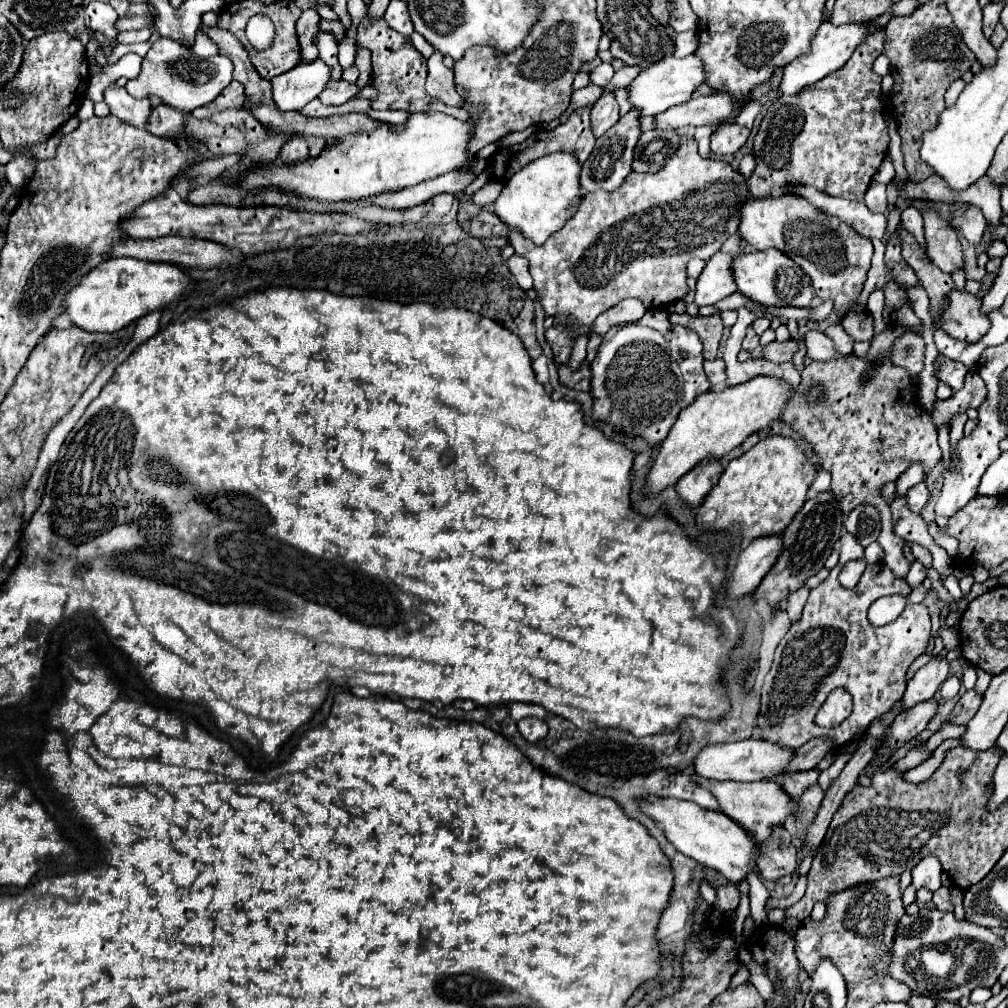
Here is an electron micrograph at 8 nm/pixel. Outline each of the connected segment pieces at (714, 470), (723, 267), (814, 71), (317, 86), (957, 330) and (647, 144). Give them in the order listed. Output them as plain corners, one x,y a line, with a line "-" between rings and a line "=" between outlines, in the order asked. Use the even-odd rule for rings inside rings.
705,458
677,482
679,496
689,504
699,506
703,498
709,494
709,490
717,484
721,472
721,458
=
717,252
711,260
707,260
707,266
703,268
697,280
697,294
695,294
697,306
713,306
715,302
737,292
731,262
733,256
725,252
=
823,22
819,26
819,32
815,34
815,44
811,44
811,52
807,56
801,56
799,60
793,60
789,66
785,66
781,92
783,94
797,94
805,86
815,84
817,80
825,78
827,74
839,70
851,58
851,52
859,44
863,44
867,40
867,36
875,30
879,30
879,26
873,22
849,22
849,24
841,24
841,26
835,26
831,22
=
321,58
309,64
297,64
289,72
275,76
273,80
273,100
275,104
287,110
301,110
307,102
317,98
327,84
331,82
331,66
=
955,290
949,296
939,326
953,338
963,342
979,342
991,328
989,318
981,312
981,298
965,290
=
651,130
643,132
639,144
635,146
635,172
659,172
671,156
675,156
677,148
681,146
677,130

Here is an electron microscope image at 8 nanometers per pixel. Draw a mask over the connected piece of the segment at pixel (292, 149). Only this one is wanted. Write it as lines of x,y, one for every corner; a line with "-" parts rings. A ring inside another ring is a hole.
293,138
293,140
289,140
289,142
281,148
279,158
281,158
281,162
285,162
285,164
295,164
295,162
305,162
305,160
309,160
307,142
305,142
303,138

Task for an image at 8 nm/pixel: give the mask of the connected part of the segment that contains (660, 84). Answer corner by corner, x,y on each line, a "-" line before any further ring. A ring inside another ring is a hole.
665,56
663,60
645,68
633,80
633,84
627,88
629,102
633,108
639,108
645,116
657,116
675,104
683,104
691,100
691,94
703,84
703,80
705,80
705,68
699,56
685,56
685,58

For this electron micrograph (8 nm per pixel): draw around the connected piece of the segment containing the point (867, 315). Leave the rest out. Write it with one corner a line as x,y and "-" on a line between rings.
870,311
845,314
841,323
855,341
871,340
874,335
874,320

